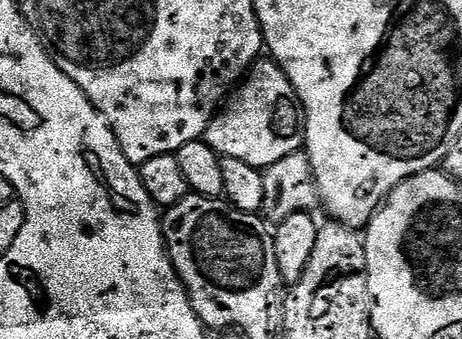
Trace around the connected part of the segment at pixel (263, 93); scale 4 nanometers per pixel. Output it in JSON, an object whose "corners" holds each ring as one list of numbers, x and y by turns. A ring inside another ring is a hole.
{"corners":[[261,58,252,65,226,107,212,117,206,139,221,157,238,158,238,162,246,162,257,170,282,162,286,154,304,148,304,109,290,78,286,78,275,60]]}

